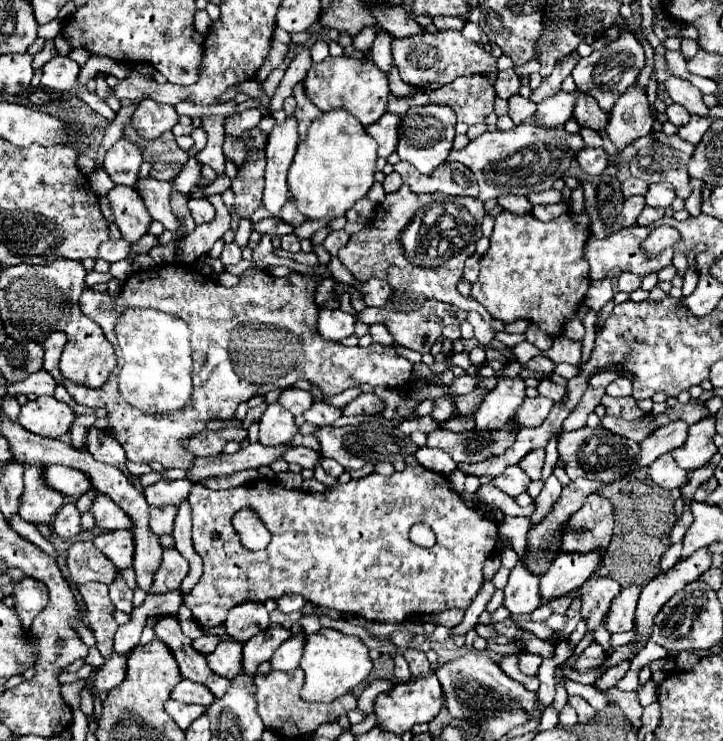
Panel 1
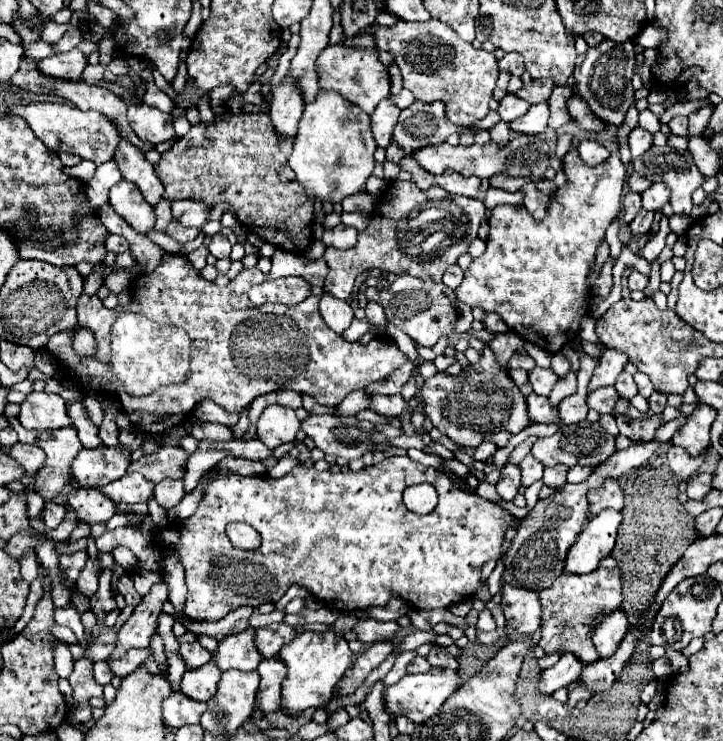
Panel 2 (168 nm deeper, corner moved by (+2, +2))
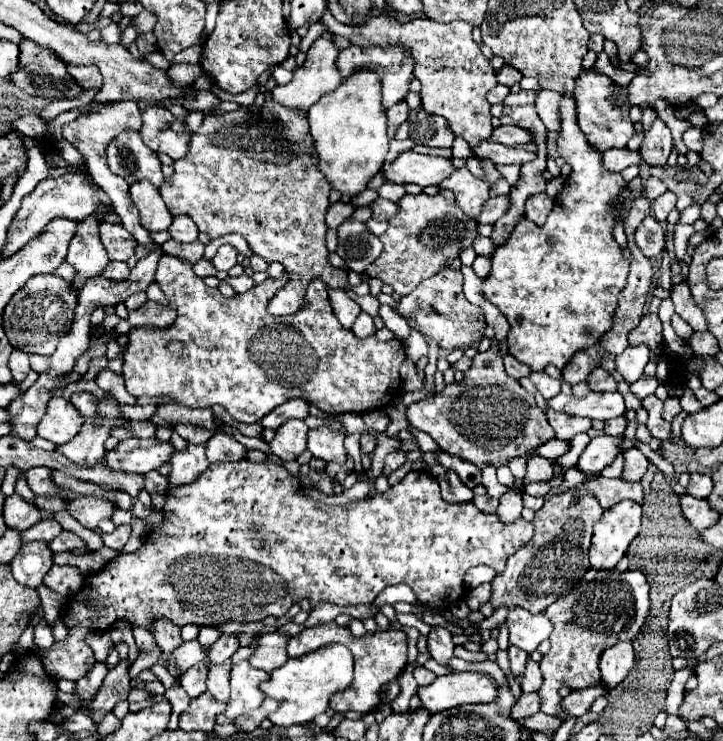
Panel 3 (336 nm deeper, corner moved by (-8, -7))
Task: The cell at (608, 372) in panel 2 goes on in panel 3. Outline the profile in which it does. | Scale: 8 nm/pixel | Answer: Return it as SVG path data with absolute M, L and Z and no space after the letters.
M637 346L637 348L627 348L623 354L617 356L617 372L623 376L627 384L637 382L643 374L645 364L649 362L649 348L647 346Z

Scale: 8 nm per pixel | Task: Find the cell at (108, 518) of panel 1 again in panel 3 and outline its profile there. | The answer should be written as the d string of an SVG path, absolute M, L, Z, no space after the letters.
M79 496L69 502L67 506L69 514L85 528L95 530L101 520L111 518L115 512L115 506L109 500L103 498L91 498L91 496Z

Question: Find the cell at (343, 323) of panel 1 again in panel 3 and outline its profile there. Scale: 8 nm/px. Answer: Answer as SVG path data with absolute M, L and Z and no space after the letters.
M333 288L329 290L329 302L331 302L333 312L335 312L337 320L341 322L341 326L343 326L345 330L351 330L353 322L355 322L357 316L361 314L359 304L357 304L355 300L351 300L345 290L339 290L339 288L337 288L337 290L333 290Z

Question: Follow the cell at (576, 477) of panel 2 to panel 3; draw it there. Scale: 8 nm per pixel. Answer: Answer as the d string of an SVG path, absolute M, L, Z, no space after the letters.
M636 447L625 450L625 466L621 472L623 480L641 480L643 474L647 472L649 460L637 450Z

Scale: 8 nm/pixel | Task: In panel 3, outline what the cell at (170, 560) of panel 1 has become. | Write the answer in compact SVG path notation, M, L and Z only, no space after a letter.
M121 660L115 668L109 670L109 674L103 680L103 686L99 688L99 692L95 694L95 698L89 704L89 708L95 710L95 716L91 718L95 724L99 724L103 720L103 714L111 712L117 702L127 700L127 696L131 692L129 682L131 682L129 662Z

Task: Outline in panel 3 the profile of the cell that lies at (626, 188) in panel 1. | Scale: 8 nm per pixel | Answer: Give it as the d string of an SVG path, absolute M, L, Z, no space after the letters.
M647 178L645 180L645 184L643 184L645 188L645 192L643 192L643 196L647 198L647 200L655 200L655 198L659 198L663 192L667 192L667 186L663 184L663 182L659 182L659 178Z

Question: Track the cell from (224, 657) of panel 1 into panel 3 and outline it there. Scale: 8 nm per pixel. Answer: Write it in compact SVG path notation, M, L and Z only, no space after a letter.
M271 632L271 634L263 634L255 652L249 656L249 662L251 666L257 666L259 670L265 670L267 674L271 674L275 668L283 666L289 656L287 656L287 636L285 634L277 634L277 632Z

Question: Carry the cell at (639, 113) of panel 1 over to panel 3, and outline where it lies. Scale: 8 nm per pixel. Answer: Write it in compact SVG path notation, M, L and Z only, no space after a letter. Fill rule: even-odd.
M563 94L561 120L557 146L559 154L571 166L571 176L565 180L563 192L555 198L555 208L551 210L545 226L535 226L535 222L527 220L527 216L521 216L509 240L493 252L491 274L481 286L485 300L497 306L511 324L507 336L509 354L531 366L531 370L543 370L547 364L563 370L575 352L597 344L599 338L611 328L613 312L617 308L617 294L627 284L629 272L629 262L623 258L621 248L613 238L613 228L617 222L617 198L627 182L619 172L603 170L601 152L587 142L577 126L575 98L571 94ZM549 238L553 238L553 244L547 244Z

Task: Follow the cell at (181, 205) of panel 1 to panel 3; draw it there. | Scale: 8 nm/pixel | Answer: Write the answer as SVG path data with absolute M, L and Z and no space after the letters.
M167 240L161 250L165 254L171 254L171 256L177 256L177 258L183 258L187 262L197 262L203 258L203 244L197 240L197 242L191 242L191 244L181 244L181 242L175 242L175 240Z

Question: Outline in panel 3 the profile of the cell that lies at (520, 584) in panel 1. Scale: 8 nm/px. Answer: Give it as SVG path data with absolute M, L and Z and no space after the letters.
M515 606L509 608L507 626L509 626L509 642L525 652L537 650L537 646L551 636L553 628L543 612L531 614L529 610Z

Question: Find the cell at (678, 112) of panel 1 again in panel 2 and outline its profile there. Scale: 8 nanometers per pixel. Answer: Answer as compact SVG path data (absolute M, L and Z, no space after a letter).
M675 117L675 119L671 119L669 129L671 129L671 133L673 133L673 135L689 137L689 131L687 131L687 117Z

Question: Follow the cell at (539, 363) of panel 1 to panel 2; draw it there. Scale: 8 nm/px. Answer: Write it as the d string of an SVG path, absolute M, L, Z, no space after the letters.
M513 355L511 359L509 359L509 369L511 367L521 367L521 369L525 369L525 371L531 371L533 367L535 367L535 361L529 357L529 355Z

